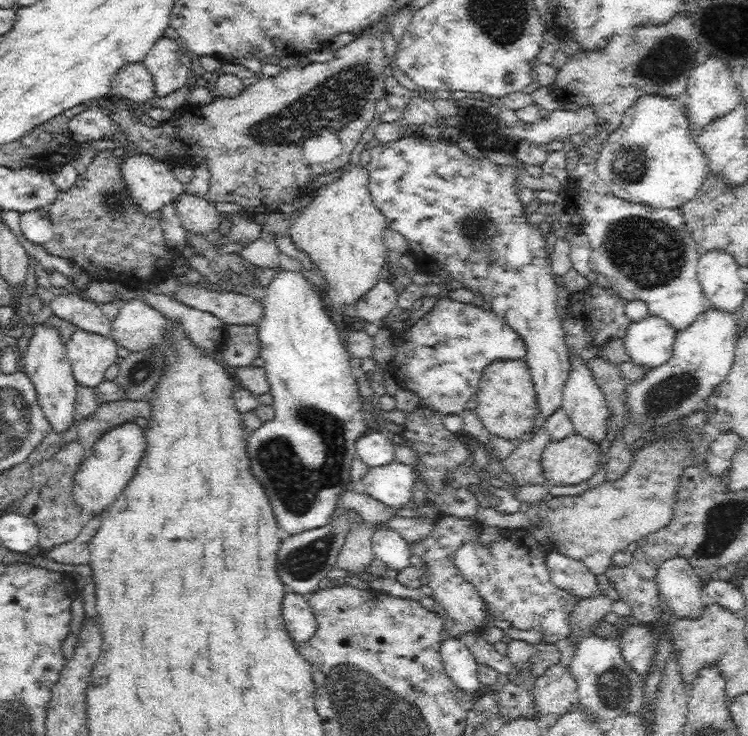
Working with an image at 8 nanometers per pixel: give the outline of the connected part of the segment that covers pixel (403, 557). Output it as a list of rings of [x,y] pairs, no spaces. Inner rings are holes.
[[[377,525],[372,535],[372,548],[376,558],[395,568],[398,572],[410,565],[413,555],[411,543],[386,525]]]

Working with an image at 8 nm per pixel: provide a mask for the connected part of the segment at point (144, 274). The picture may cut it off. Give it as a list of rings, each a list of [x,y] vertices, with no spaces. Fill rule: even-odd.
[[[110,149],[98,152],[81,179],[68,190],[59,191],[54,202],[45,207],[54,228],[54,237],[43,247],[48,254],[64,258],[82,268],[92,280],[114,281],[130,289],[142,288],[149,283],[158,284],[174,276],[172,266],[175,256],[179,254],[166,243],[162,211],[155,210],[154,214],[145,214],[144,209],[134,203],[122,179],[118,153],[114,152]]]

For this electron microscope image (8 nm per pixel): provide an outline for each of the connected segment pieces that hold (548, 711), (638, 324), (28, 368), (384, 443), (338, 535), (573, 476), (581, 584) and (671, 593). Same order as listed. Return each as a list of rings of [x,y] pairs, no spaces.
[[[552,663],[541,676],[536,676],[533,688],[534,703],[542,716],[554,715],[556,719],[562,714],[568,713],[577,703],[577,686],[576,677],[572,675],[572,671],[562,664]]]
[[[649,315],[640,321],[631,321],[624,346],[631,362],[654,369],[669,362],[676,334],[666,319]]]
[[[47,321],[33,328],[29,339],[28,350],[22,355],[24,357],[24,368],[26,375],[30,377],[36,389],[36,399],[44,411],[52,430],[62,432],[76,421],[79,417],[75,410],[77,380],[73,375],[72,365],[69,362],[67,347],[62,342],[62,337],[54,325]]]
[[[379,432],[362,435],[355,444],[356,455],[370,467],[378,467],[395,460],[396,450],[392,439]]]
[[[346,513],[317,529],[294,533],[281,540],[276,558],[278,578],[282,581],[283,586],[302,595],[319,590],[320,580],[336,574],[338,553],[350,529],[351,522]]]
[[[576,432],[562,440],[551,439],[540,456],[551,486],[578,484],[594,476],[600,460],[600,445]]]
[[[551,549],[546,556],[546,567],[553,585],[570,591],[579,599],[603,593],[604,587],[598,585],[596,574],[581,560]]]
[[[674,557],[664,560],[656,572],[655,584],[659,590],[659,598],[662,603],[668,605],[674,611],[676,618],[697,619],[702,616],[702,612],[706,607],[701,597],[704,594],[704,586],[697,571],[688,559]]]

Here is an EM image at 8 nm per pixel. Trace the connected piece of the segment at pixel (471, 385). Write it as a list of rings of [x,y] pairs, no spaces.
[[[437,298],[435,305],[426,315],[418,319],[408,330],[393,336],[396,344],[396,356],[386,366],[398,381],[398,386],[414,392],[422,406],[439,412],[462,415],[466,402],[474,399],[479,389],[480,376],[491,363],[526,358],[526,348],[522,337],[510,328],[510,325],[493,310],[485,310],[472,303],[462,303],[449,298]]]

